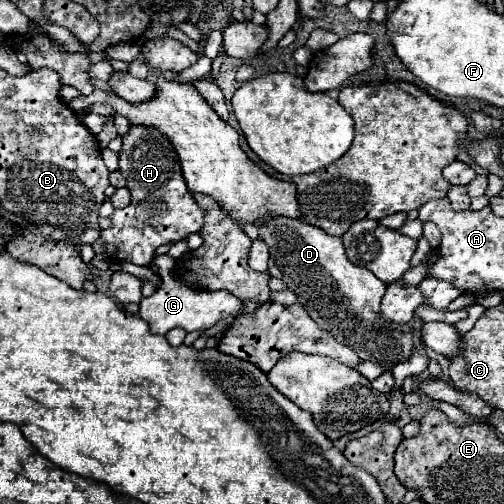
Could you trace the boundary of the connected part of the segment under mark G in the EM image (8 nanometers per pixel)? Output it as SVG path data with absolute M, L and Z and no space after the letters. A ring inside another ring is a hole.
M167 254L160 255L154 259L154 264L158 267L162 284L156 288L156 292L148 298L140 300L140 316L150 324L152 332L156 334L166 334L168 330L180 326L186 332L192 330L204 330L204 328L212 328L216 326L222 318L234 316L238 312L238 308L244 304L242 314L252 314L256 308L260 308L258 302L250 302L250 300L240 300L236 296L232 296L230 292L218 290L218 292L208 292L208 290L192 290L188 286L184 286L182 282L178 282L174 278L174 268L176 260Z

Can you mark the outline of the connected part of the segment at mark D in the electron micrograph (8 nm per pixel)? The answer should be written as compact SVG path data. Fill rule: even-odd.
M266 218L258 228L270 248L268 274L282 280L298 296L298 302L322 330L356 350L362 360L380 364L388 372L410 358L414 348L414 328L388 322L380 316L386 284L368 268L356 266L346 258L342 238L328 236L316 226L292 218Z

